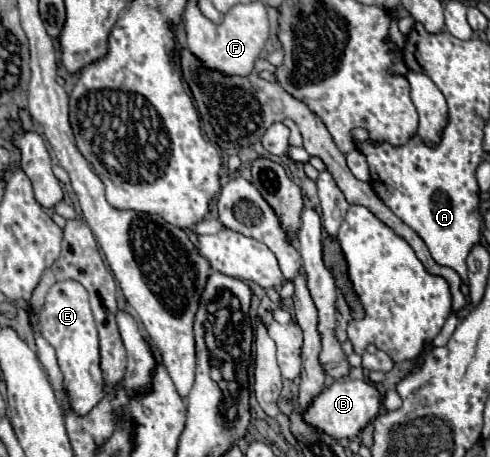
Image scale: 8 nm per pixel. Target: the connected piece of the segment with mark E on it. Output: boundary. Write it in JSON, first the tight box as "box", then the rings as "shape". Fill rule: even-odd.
{"box":[38,281,102,413],"shape":[[[60,281],[56,283],[46,297],[44,309],[38,313],[40,329],[44,339],[56,349],[58,365],[64,373],[66,391],[72,399],[72,407],[76,413],[88,413],[100,397],[102,391],[102,371],[100,371],[100,355],[98,355],[98,335],[94,331],[94,319],[88,305],[88,293],[78,281]]]}

